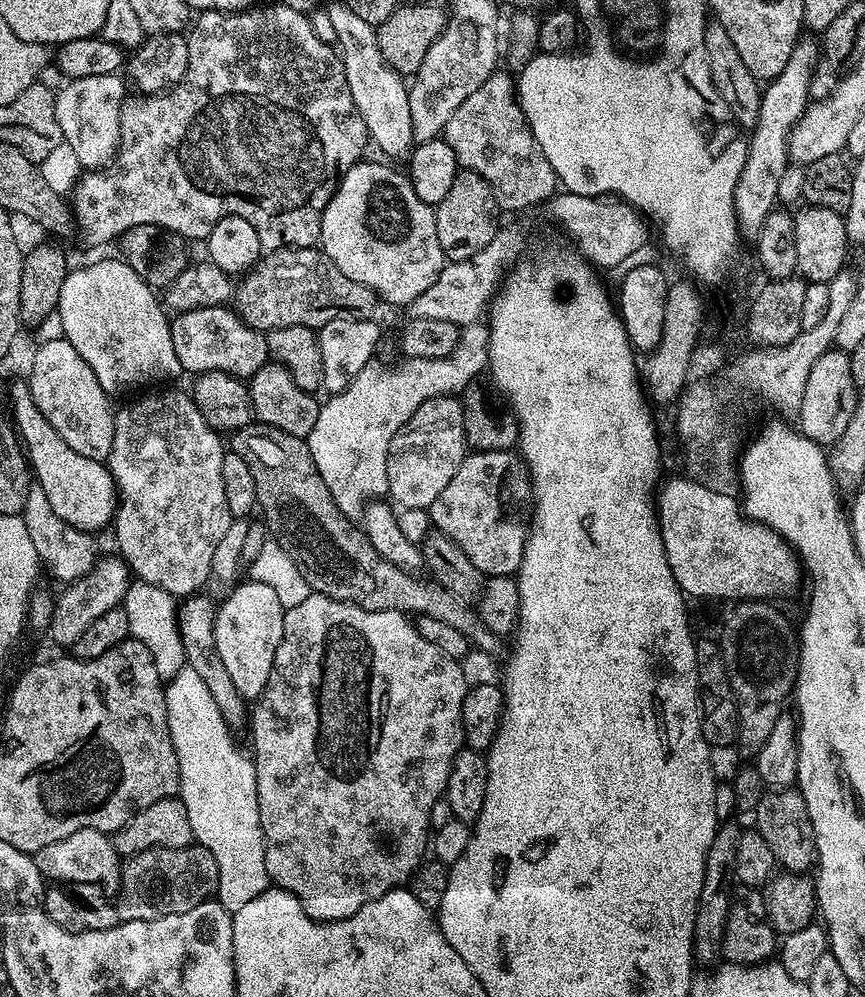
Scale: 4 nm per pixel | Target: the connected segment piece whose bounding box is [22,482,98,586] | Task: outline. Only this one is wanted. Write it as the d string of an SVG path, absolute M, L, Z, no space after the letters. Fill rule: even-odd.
M34 482L26 494L26 510L22 517L26 530L30 533L30 542L34 542L34 550L38 550L41 565L52 567L52 576L61 580L61 585L73 584L80 580L95 566L98 559L96 553L97 537L81 528L70 526L70 522L62 522L58 514L54 514L54 506L46 499L46 490L40 483Z

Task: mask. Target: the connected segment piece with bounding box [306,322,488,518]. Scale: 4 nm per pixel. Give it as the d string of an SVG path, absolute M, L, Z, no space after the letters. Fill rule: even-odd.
M477 322L471 325L470 332L472 336L459 337L459 343L449 356L408 358L405 364L396 364L393 368L368 363L344 392L329 395L328 401L320 404L318 422L314 422L314 430L310 430L306 438L308 449L314 466L318 466L318 474L322 474L322 482L326 482L344 516L359 517L369 498L388 496L388 447L401 426L410 422L414 410L418 410L422 402L430 402L430 398L463 392L480 371L487 369L487 327Z

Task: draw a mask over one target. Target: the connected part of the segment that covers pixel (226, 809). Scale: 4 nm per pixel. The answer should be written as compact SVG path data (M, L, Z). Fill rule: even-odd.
M183 667L179 673L172 679L167 681L164 697L166 698L166 718L170 726L170 738L174 742L174 750L178 758L178 770L180 771L180 791L179 795L184 801L186 810L190 814L190 826L192 827L192 835L195 843L201 848L205 848L210 854L214 854L214 862L218 862L218 886L215 895L220 901L220 905L227 912L234 913L242 910L242 906L246 906L246 902L258 898L258 894L262 894L270 887L268 879L268 871L266 870L266 858L264 857L264 831L260 825L260 811L258 810L258 786L256 785L256 765L253 757L248 756L242 749L236 745L233 729L228 727L228 722L222 710L218 708L218 702L214 702L214 694L210 694L210 690L206 686L206 682L202 682L202 674L198 674L198 670L190 667Z

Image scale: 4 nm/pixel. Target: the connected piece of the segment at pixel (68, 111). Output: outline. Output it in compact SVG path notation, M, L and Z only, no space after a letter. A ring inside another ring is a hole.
M118 74L114 75L90 75L87 78L80 78L71 80L65 83L65 87L57 91L56 102L55 102L55 114L57 115L58 124L64 131L65 145L73 152L75 160L78 161L80 166L86 170L100 170L107 167L110 163L115 161L115 156L119 151L120 146L120 134L121 134L121 108L126 99L126 91L124 92L124 84L120 80L121 77Z

